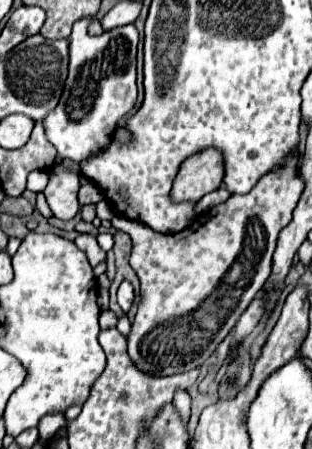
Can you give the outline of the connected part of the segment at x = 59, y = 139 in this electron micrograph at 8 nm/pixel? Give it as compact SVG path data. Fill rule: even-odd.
M87 20L73 24L69 36L69 76L57 108L43 122L59 158L81 162L93 152L107 148L117 122L135 106L137 38L133 24L123 26L123 38L91 38L87 34Z

